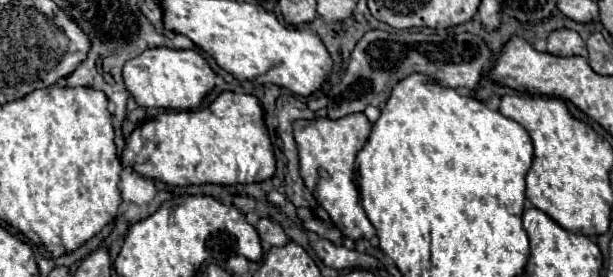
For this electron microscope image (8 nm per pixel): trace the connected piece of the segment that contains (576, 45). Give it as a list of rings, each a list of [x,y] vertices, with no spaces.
[[[554,30],[548,36],[548,52],[554,56],[586,56],[586,44],[574,30]]]

